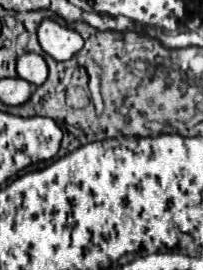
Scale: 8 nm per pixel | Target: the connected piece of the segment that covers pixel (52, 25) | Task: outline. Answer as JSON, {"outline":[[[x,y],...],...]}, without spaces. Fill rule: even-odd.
{"outline":[[[53,19],[41,21],[37,29],[37,37],[43,51],[49,53],[57,61],[71,59],[83,47],[83,37],[75,29],[63,27]]]}

